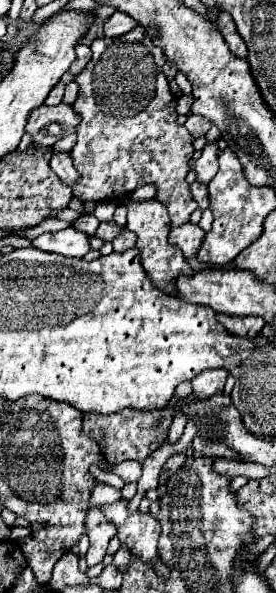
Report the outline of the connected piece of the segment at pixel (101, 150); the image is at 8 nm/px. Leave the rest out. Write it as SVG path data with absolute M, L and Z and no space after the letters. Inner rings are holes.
M141 25L121 37L95 39L91 43L91 51L91 61L75 77L79 95L73 109L81 115L81 123L77 127L77 143L71 149L73 165L79 171L79 181L73 185L73 195L81 201L119 201L131 195L137 187L153 183L157 187L155 199L167 207L171 225L177 227L187 223L191 213L197 209L189 183L185 181L195 147L189 131L177 125L175 95L169 91L169 81L163 75L163 65L167 61L165 51L153 43L153 37Z

